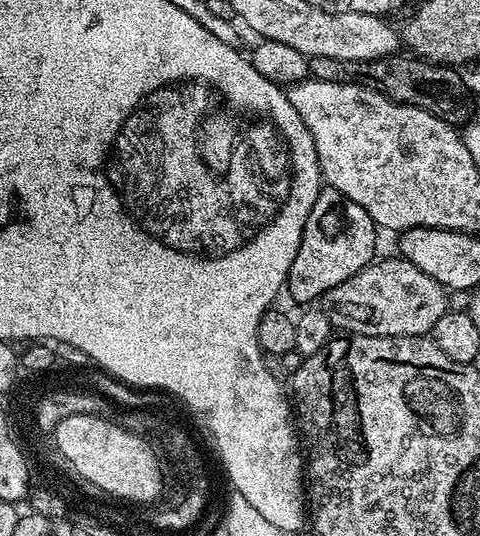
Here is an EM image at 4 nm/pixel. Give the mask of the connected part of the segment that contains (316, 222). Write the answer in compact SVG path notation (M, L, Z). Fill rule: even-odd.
M324 186L321 187L318 198L314 202L314 210L310 210L310 218L306 218L306 226L302 230L302 242L298 246L298 254L294 258L294 266L290 266L286 292L289 292L300 306L308 306L319 298L327 297L330 290L334 290L342 282L346 282L354 274L358 274L369 264L373 263L376 252L376 223L346 194Z

